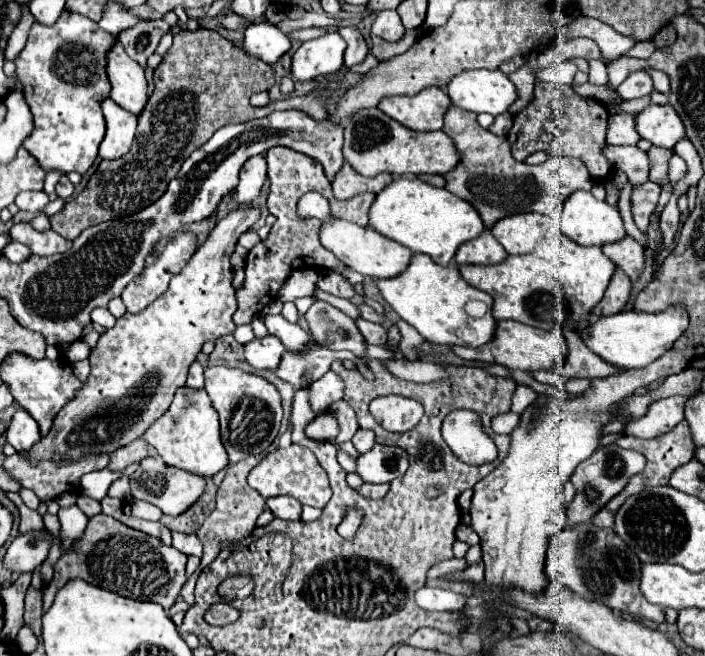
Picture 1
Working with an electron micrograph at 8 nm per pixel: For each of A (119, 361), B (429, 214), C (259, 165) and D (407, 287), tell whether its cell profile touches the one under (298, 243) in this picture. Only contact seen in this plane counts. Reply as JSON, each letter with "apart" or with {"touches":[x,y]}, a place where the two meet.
{"A":{"touches":[236,308]},"B":{"touches":[369,209]},"C":{"touches":[267,168]},"D":"apart"}

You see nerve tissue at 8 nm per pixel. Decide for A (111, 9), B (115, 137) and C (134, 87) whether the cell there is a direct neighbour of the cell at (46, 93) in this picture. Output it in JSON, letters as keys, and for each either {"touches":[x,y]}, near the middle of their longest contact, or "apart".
{"A":{"touches":[106,30]},"B":{"touches":[104,121]},"C":{"touches":[105,69]}}

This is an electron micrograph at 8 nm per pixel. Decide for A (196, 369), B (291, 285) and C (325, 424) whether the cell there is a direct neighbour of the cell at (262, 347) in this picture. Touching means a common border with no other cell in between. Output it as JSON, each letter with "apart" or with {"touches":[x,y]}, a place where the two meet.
{"A":"apart","B":"apart","C":"apart"}

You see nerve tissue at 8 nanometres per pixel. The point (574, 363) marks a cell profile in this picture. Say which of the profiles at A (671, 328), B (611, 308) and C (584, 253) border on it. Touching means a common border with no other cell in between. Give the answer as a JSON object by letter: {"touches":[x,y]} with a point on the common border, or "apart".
{"A":{"touches":[599,355]},"B":"apart","C":{"touches":[569,329]}}

